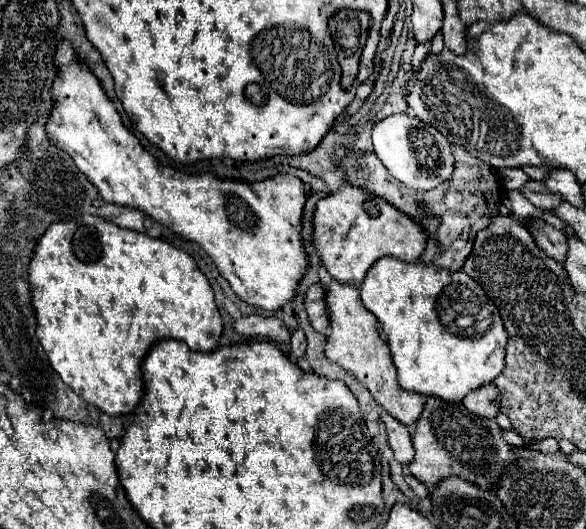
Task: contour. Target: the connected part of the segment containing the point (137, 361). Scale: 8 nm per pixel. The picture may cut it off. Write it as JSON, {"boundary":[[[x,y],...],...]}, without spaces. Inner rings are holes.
{"boundary":[[[83,216],[77,222],[55,222],[47,228],[47,232],[37,242],[35,256],[29,264],[29,286],[31,286],[33,306],[35,306],[35,312],[37,312],[37,336],[39,336],[39,342],[43,344],[43,350],[49,356],[51,366],[55,368],[55,372],[63,378],[63,382],[71,390],[75,390],[79,396],[83,396],[83,400],[101,408],[109,416],[133,414],[135,408],[139,406],[139,402],[143,398],[143,392],[145,392],[141,364],[143,364],[143,358],[147,356],[147,352],[153,344],[157,344],[161,340],[167,340],[167,338],[173,338],[173,340],[185,342],[191,350],[211,352],[219,346],[219,338],[221,338],[221,332],[223,332],[223,318],[221,318],[221,312],[215,304],[215,296],[213,296],[213,290],[209,286],[209,280],[197,268],[195,260],[189,254],[171,246],[165,240],[155,240],[155,238],[149,238],[147,234],[125,230],[125,228],[113,224],[113,222],[107,222],[107,220],[95,218],[95,216]]]}

